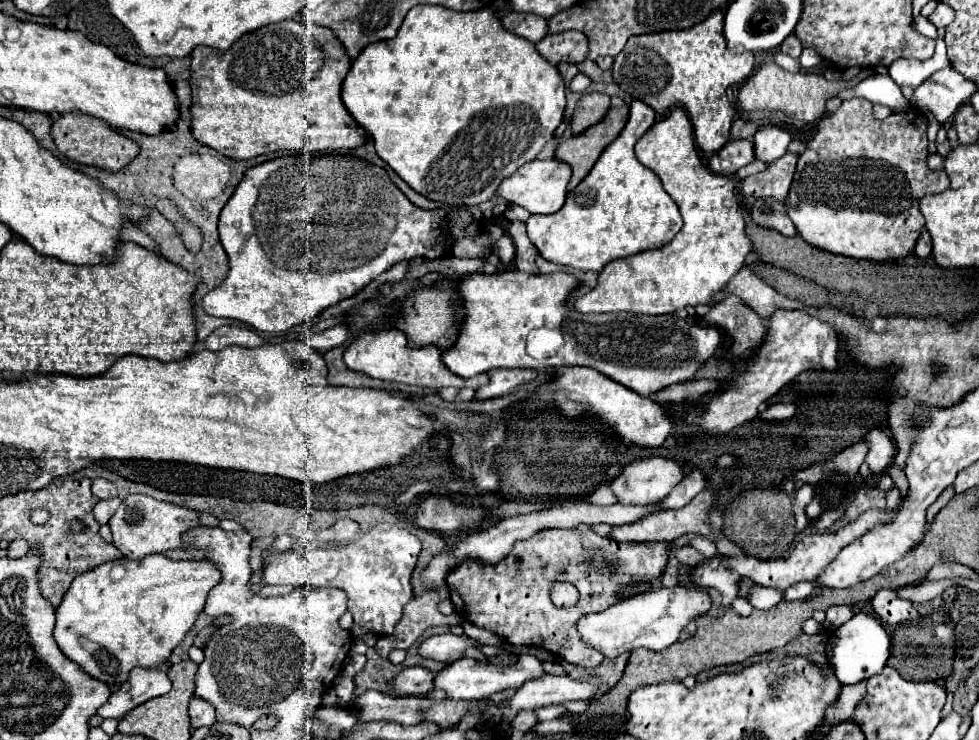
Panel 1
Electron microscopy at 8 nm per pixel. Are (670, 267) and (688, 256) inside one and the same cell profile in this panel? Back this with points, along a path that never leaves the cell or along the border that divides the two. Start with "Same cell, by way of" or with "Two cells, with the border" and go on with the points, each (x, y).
Same cell, by way of (677, 261)

